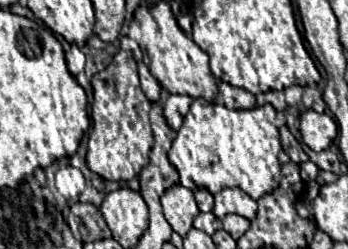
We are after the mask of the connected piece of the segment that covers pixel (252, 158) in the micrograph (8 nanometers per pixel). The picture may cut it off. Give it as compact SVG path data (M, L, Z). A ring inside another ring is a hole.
M194 99L190 105L190 111L184 117L184 125L180 127L176 139L172 141L172 149L168 153L170 163L178 169L180 173L180 183L184 187L190 187L190 181L196 187L208 189L212 195L222 191L224 187L240 187L246 191L252 199L260 199L264 193L270 193L276 189L280 183L280 163L278 163L278 153L280 153L280 137L278 137L278 127L272 123L276 119L276 111L270 103L254 109L226 109L224 105L208 105L208 101Z

